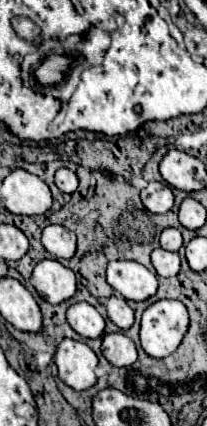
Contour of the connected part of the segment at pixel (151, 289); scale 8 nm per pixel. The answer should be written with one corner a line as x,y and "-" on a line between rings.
133,260
109,262
107,282
123,298
135,300
135,302
143,302
143,300
155,296
155,292
159,288
157,276

